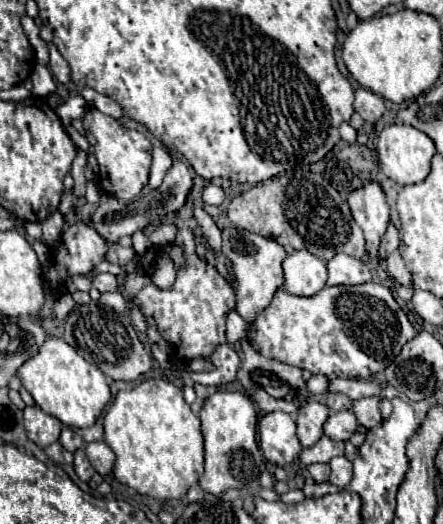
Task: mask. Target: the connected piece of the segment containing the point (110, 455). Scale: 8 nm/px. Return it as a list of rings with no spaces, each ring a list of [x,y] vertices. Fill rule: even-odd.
[[[104,441],[86,443],[86,449],[84,449],[84,451],[86,451],[92,467],[94,467],[100,475],[112,473],[112,467],[114,467],[114,451],[112,451]]]

